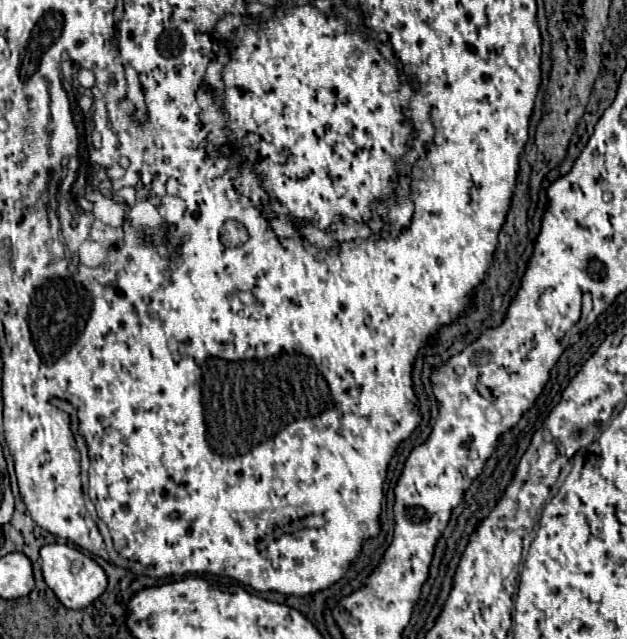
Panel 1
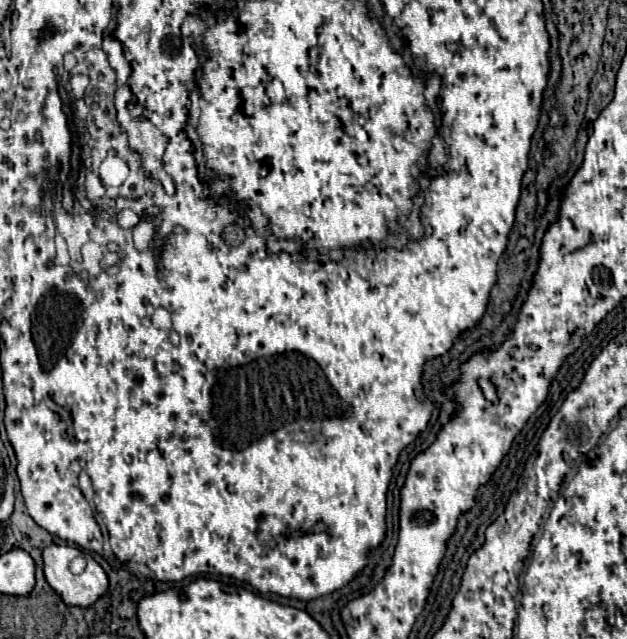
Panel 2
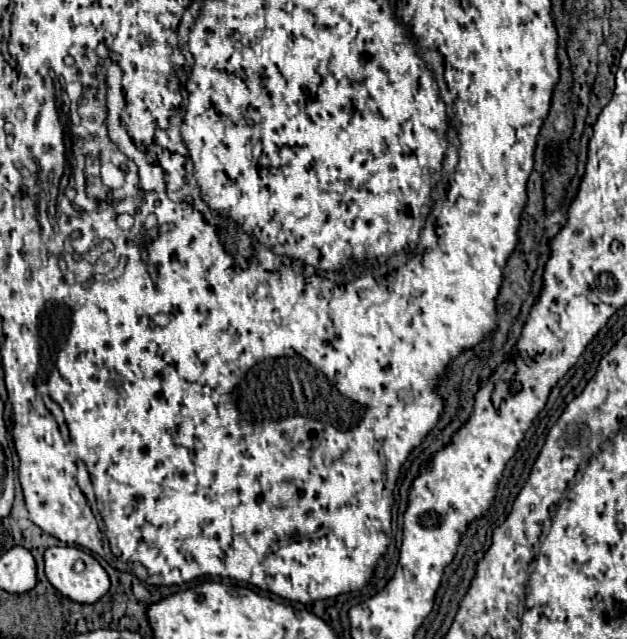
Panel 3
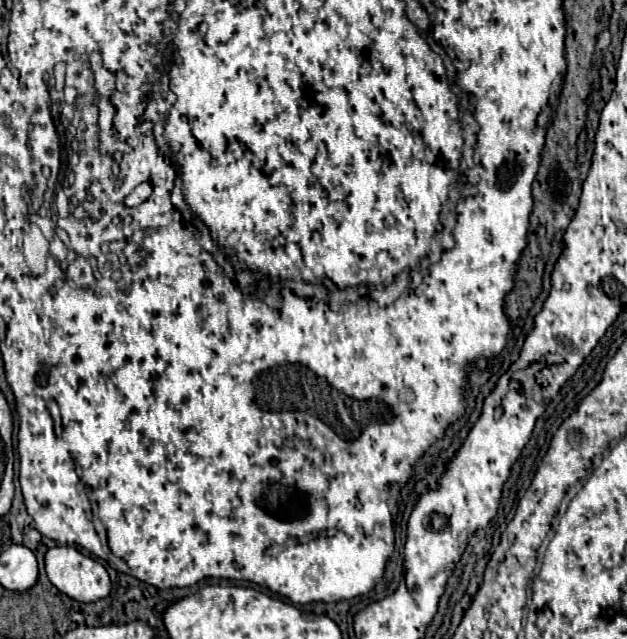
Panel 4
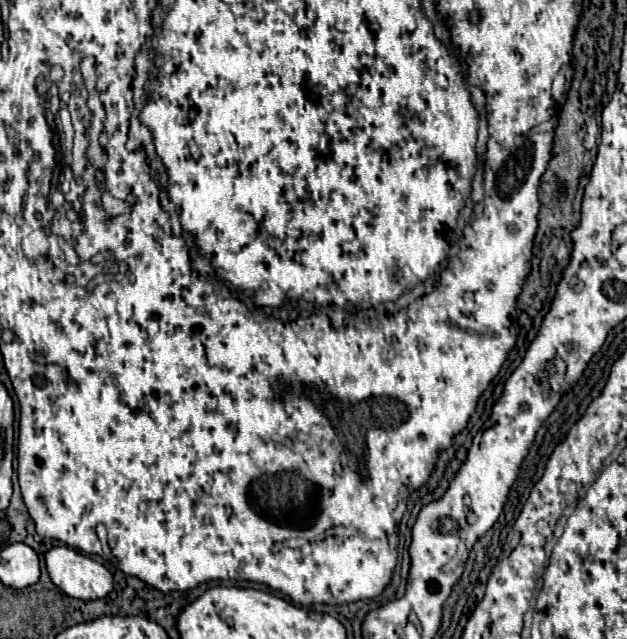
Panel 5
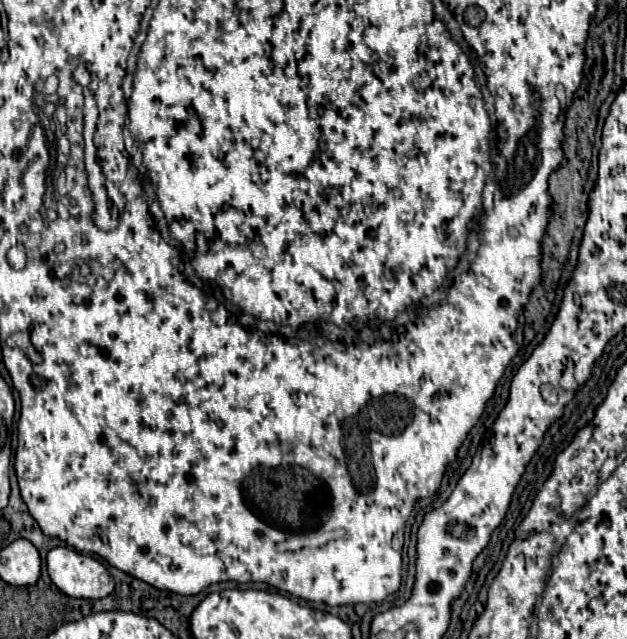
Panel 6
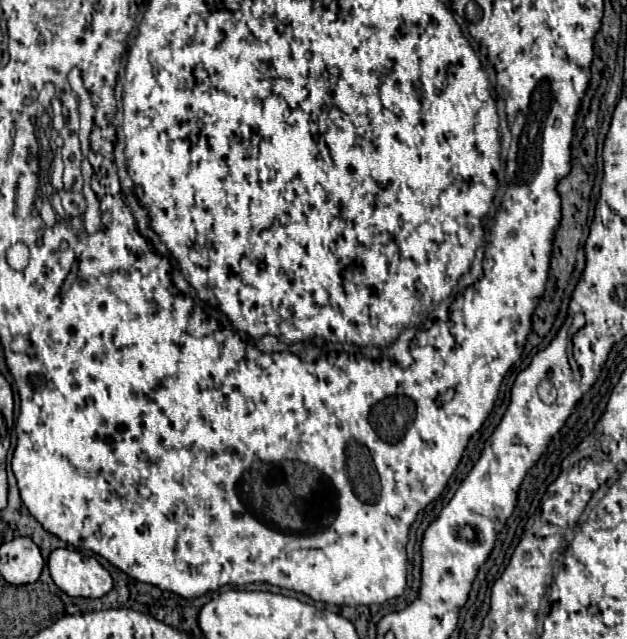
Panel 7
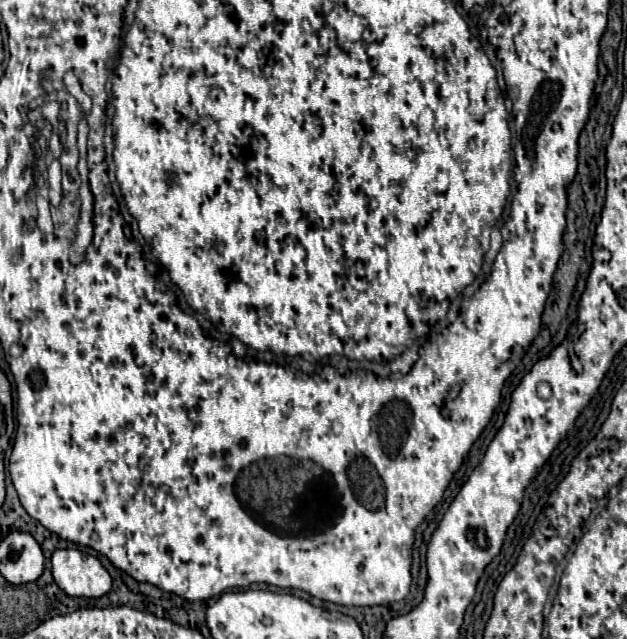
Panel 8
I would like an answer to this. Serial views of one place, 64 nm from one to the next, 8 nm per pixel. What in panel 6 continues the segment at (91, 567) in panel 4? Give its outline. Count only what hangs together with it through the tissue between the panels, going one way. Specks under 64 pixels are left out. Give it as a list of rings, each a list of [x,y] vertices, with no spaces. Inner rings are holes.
[[[54,548],[46,556],[52,582],[72,598],[104,598],[114,590],[114,578],[92,556],[72,548]]]

